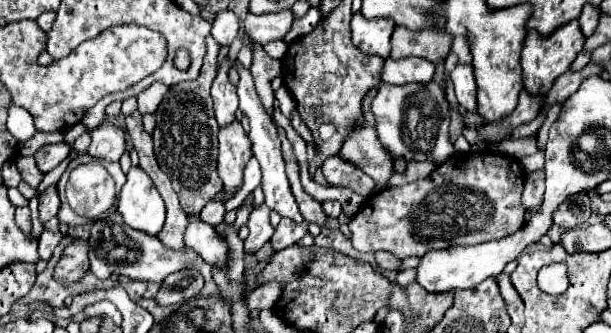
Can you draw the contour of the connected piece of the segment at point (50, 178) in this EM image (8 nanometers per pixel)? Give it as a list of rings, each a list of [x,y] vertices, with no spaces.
[[[67,157],[63,162],[61,162],[51,172],[48,172],[47,174],[45,174],[42,182],[40,183],[40,185],[38,186],[38,188],[36,190],[39,193],[42,193],[49,186],[57,183],[59,181],[61,175],[67,169],[69,163],[70,163],[70,158]]]

